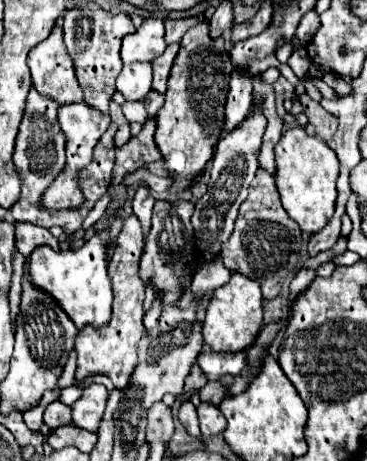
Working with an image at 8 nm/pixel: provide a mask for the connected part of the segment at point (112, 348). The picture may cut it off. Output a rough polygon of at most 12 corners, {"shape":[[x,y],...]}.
{"shape":[[124,220],[108,272],[112,318],[76,336],[76,382],[124,388],[144,336],[144,234]]}

